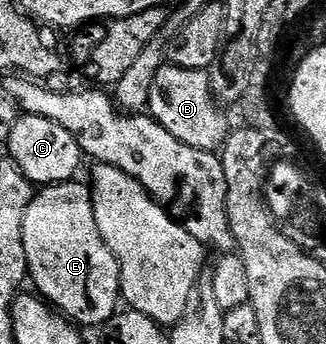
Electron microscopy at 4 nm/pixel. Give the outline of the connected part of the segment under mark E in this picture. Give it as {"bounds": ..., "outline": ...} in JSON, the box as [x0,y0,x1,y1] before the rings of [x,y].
{"bounds":[24,181,122,328],"outline":[[[78,181],[58,182],[54,186],[41,187],[35,193],[32,204],[28,204],[28,212],[24,212],[24,256],[29,281],[34,281],[33,289],[51,307],[57,308],[79,327],[98,328],[119,313],[122,281],[116,256],[108,248],[108,244],[104,244],[100,228],[96,228],[96,212],[90,199],[91,187]]]}

